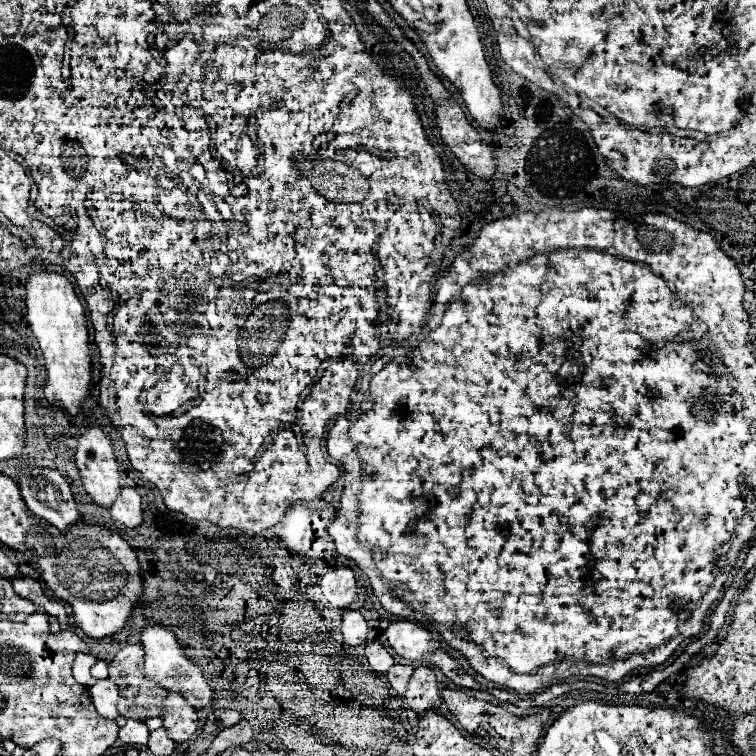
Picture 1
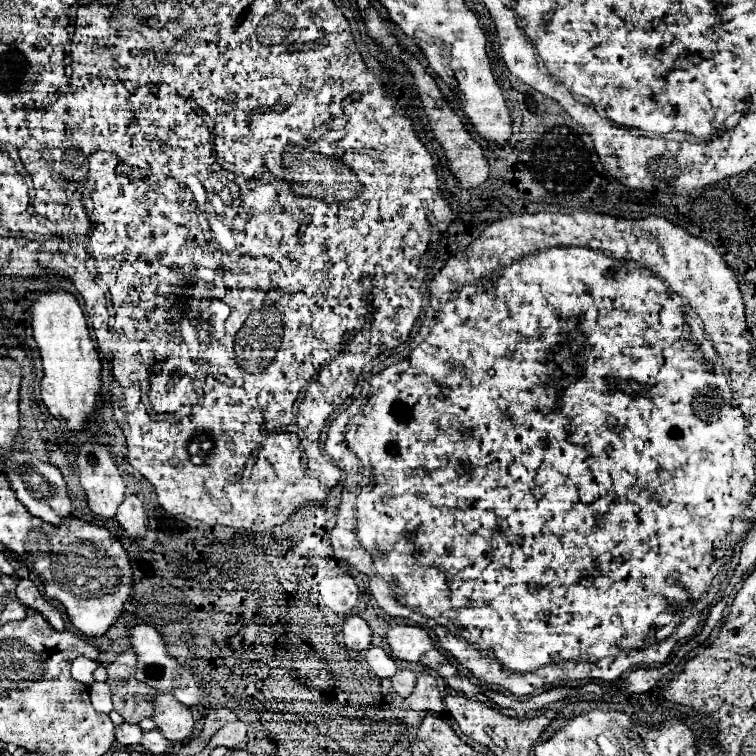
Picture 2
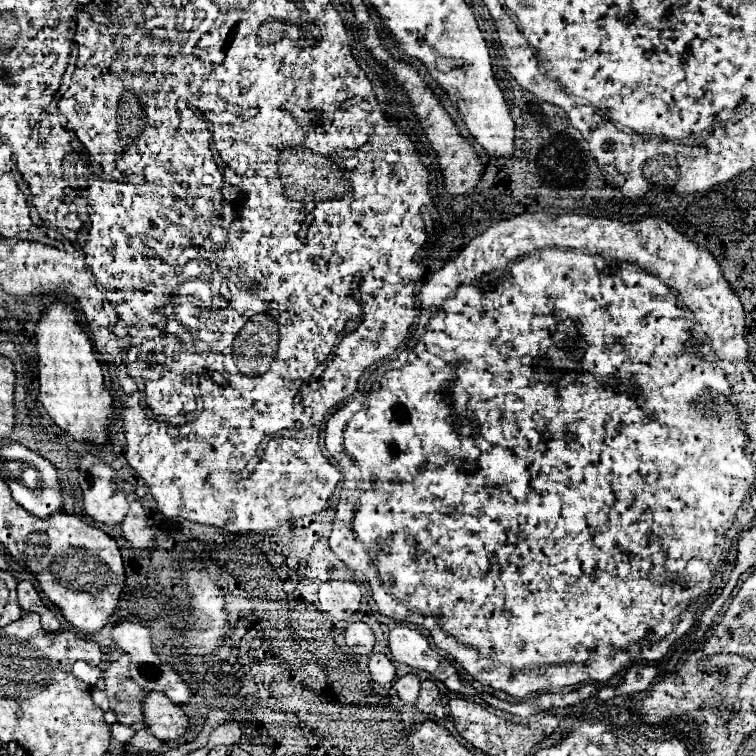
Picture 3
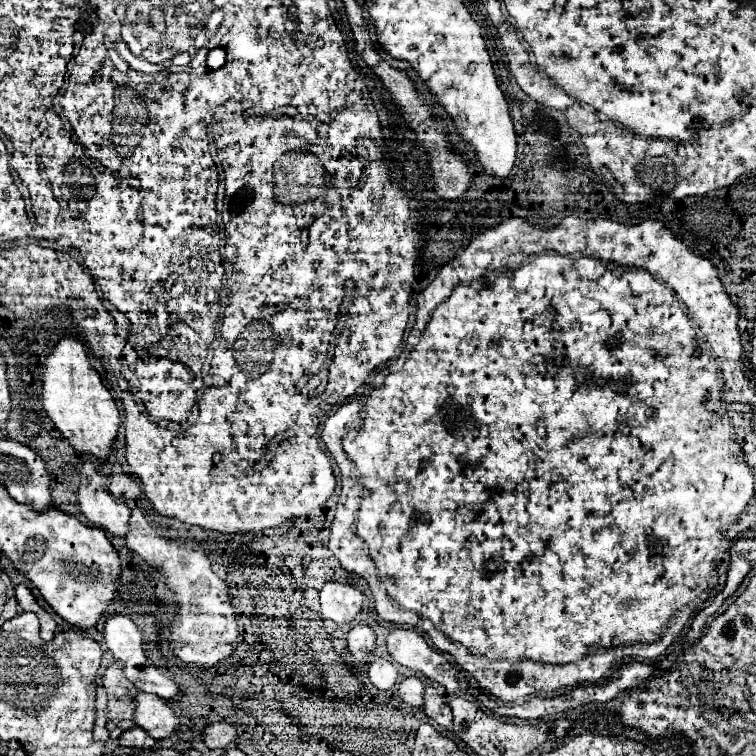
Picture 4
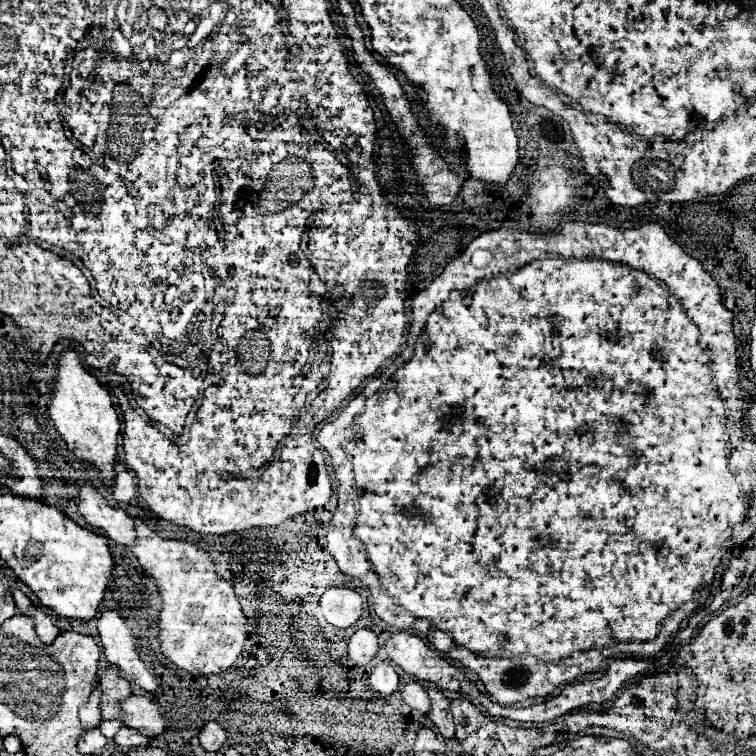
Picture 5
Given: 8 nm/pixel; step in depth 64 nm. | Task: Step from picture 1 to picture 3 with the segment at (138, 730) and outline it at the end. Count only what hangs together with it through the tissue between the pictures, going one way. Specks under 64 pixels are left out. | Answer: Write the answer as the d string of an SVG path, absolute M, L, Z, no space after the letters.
M117 722L111 725L111 734L117 741L125 745L134 736L135 731L130 726Z

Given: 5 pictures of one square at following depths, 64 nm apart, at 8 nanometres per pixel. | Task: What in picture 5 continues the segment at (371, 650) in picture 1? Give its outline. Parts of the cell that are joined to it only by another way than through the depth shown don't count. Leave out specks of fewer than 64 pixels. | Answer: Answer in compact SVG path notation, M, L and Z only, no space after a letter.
M378 662L368 678L369 684L372 684L374 690L384 692L384 694L392 694L394 690L398 690L400 684L400 676L394 672L394 668L388 662Z

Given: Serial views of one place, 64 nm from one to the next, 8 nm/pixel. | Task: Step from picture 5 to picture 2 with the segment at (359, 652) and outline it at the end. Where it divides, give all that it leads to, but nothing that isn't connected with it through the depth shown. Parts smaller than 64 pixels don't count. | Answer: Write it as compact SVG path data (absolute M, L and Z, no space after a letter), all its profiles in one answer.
M348 614L344 618L344 626L342 626L342 632L344 632L344 644L352 650L364 650L370 646L370 628L366 624L364 618L356 616L356 614Z

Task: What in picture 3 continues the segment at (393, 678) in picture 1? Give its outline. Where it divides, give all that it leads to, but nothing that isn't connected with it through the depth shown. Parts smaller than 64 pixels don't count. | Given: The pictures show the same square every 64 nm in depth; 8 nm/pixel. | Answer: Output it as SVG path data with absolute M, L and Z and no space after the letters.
M404 674L396 680L394 688L406 704L414 704L416 696L418 696L418 688L420 688L420 678L416 674Z

